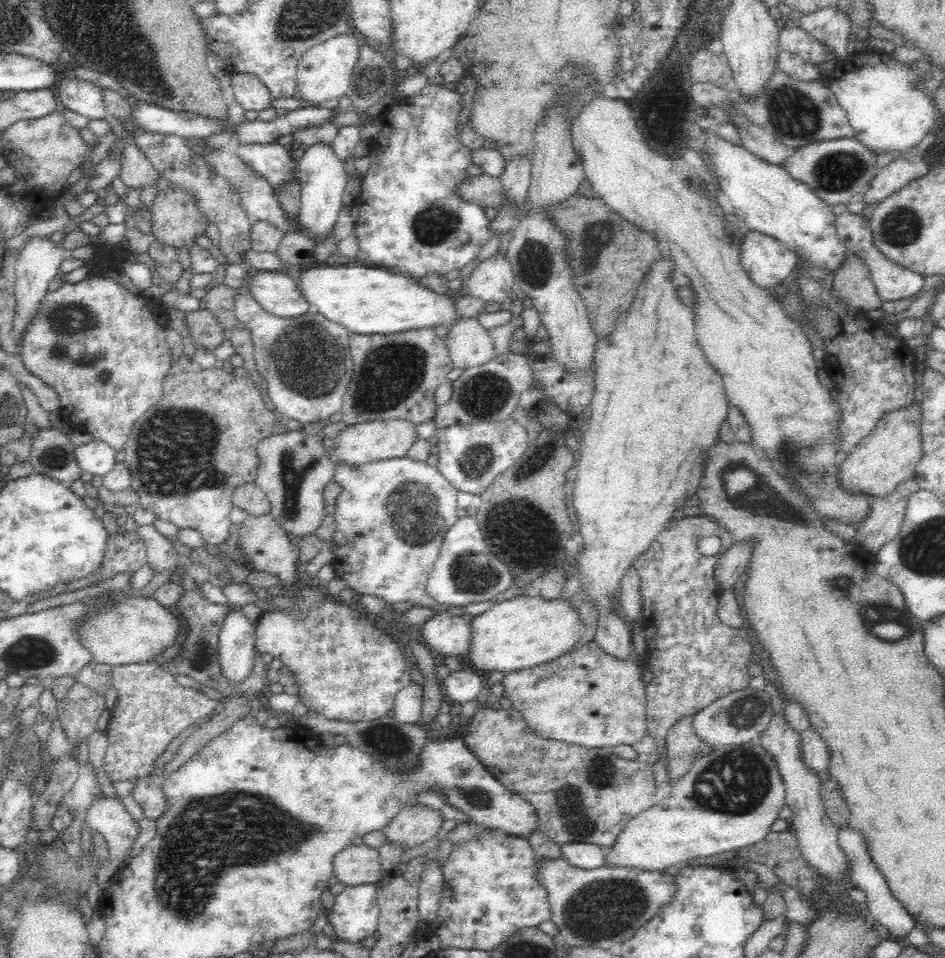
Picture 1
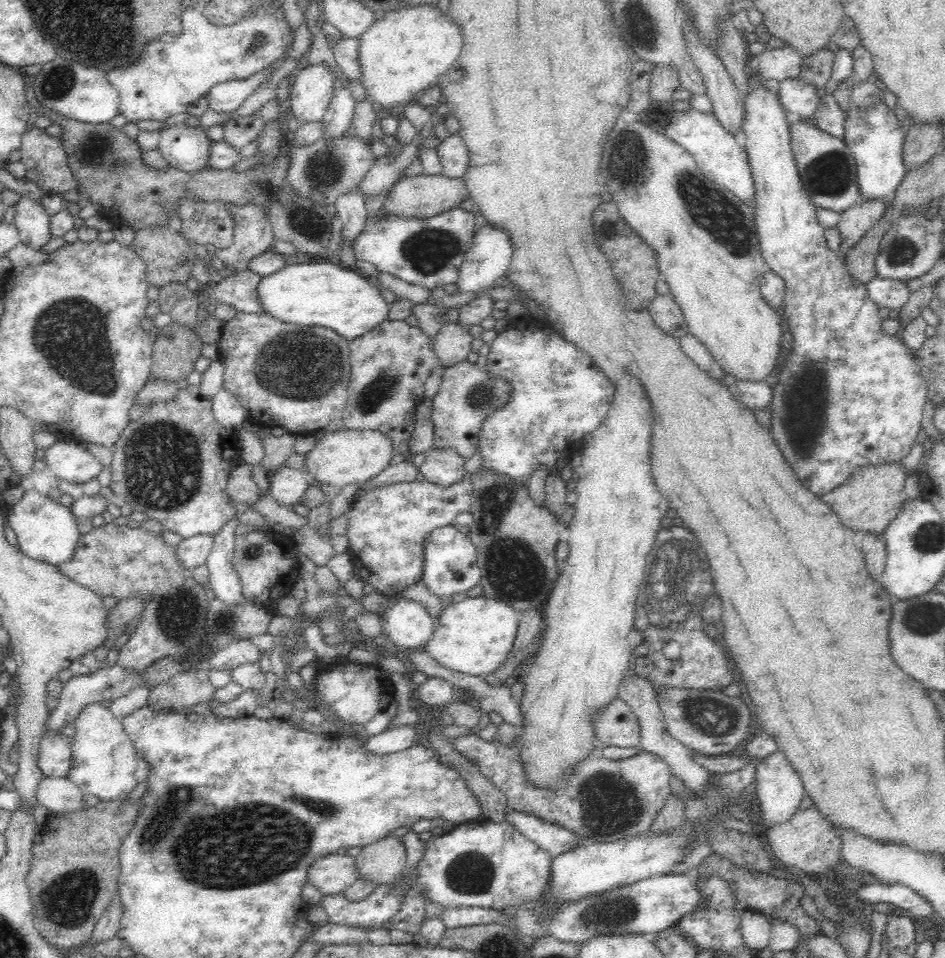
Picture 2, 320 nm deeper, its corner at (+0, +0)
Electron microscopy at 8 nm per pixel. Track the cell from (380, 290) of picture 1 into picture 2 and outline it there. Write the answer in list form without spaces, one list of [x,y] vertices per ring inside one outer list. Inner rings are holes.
[[[316,262],[290,264],[261,277],[256,297],[266,315],[284,323],[326,327],[350,341],[366,334],[386,318],[388,303],[382,299],[379,288],[357,269],[345,268],[336,262]]]

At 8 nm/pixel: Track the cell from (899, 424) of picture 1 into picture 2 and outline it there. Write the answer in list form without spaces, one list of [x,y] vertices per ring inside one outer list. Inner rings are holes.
[[[886,464],[886,466],[862,466],[854,470],[854,474],[840,484],[836,490],[828,492],[821,500],[837,514],[840,523],[854,532],[865,532],[875,536],[884,535],[896,518],[904,500],[901,494],[905,489],[906,474],[900,464]]]

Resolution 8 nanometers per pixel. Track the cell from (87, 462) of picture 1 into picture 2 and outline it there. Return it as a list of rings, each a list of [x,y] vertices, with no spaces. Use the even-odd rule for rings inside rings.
[[[75,440],[56,441],[45,449],[47,469],[57,479],[82,485],[102,471],[102,464]]]

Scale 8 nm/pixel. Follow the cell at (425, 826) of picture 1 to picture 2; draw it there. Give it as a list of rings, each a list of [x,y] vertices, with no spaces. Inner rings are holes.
[[[382,837],[363,846],[355,861],[358,879],[380,886],[392,884],[398,874],[406,870],[407,858],[398,837]]]

